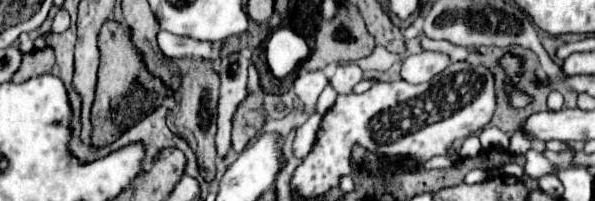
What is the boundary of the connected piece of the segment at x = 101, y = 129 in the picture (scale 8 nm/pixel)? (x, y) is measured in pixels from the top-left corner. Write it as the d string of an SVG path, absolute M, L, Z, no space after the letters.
M107 21L101 27L99 41L97 41L101 61L99 61L99 73L97 73L97 91L95 101L91 109L91 145L95 149L103 149L111 145L115 139L119 139L127 129L137 125L143 117L153 113L155 107L159 107L167 97L171 97L171 89L163 85L161 79L153 77L139 51L131 43L131 31L115 21Z

